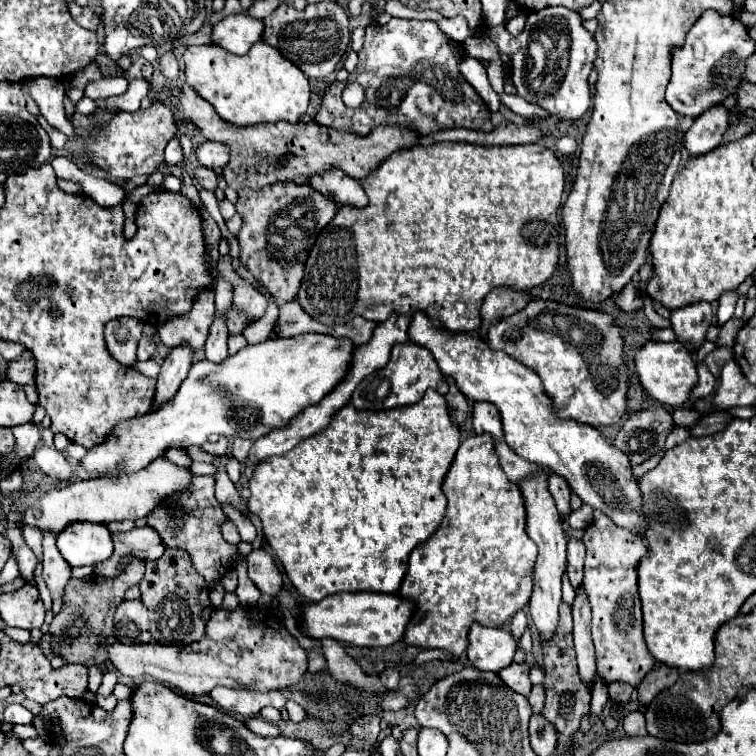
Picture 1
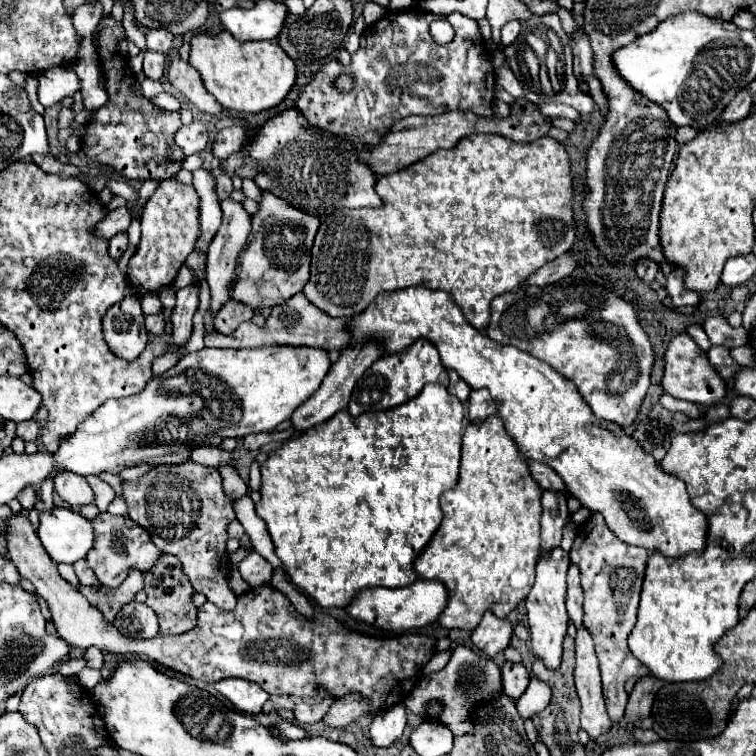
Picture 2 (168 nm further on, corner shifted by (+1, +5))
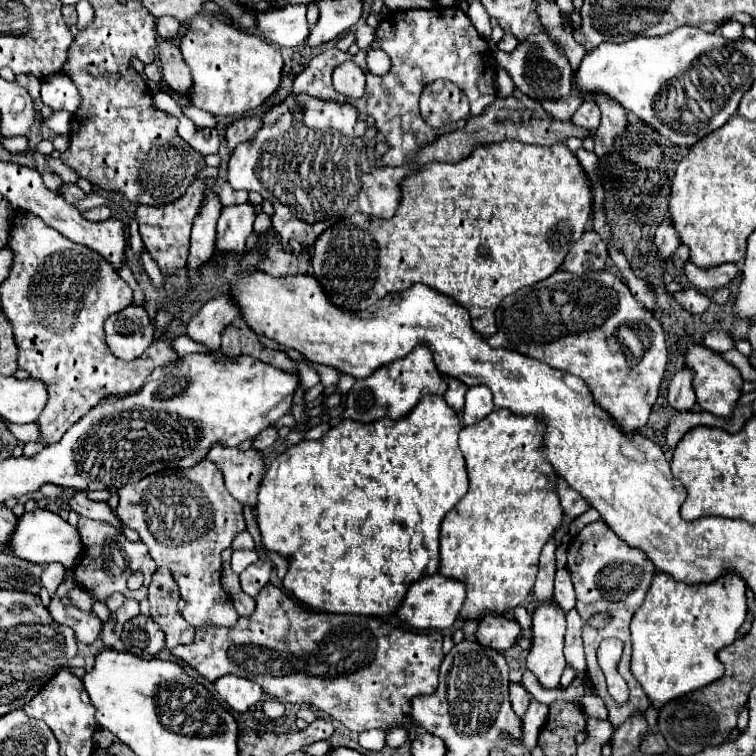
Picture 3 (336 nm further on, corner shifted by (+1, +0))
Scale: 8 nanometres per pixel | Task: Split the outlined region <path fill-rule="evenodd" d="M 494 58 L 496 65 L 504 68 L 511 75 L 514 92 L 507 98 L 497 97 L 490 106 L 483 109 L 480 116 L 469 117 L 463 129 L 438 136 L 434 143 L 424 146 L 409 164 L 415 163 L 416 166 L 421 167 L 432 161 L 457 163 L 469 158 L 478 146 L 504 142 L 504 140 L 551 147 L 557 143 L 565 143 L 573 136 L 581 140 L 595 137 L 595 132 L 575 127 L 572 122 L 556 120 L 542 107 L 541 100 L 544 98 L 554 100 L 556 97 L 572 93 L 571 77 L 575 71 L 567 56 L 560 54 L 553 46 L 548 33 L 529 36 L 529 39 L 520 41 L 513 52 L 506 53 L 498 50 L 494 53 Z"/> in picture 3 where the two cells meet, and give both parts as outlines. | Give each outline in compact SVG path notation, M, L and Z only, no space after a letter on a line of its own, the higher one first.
M548 33L529 36L529 39L520 41L513 52L506 53L498 50L494 53L496 65L511 75L514 87L527 94L530 98L538 100L554 100L556 97L572 93L572 73L574 69L567 56L560 54L551 43Z
M514 87L513 93L510 93L507 98L497 97L490 106L483 109L480 116L469 117L463 129L438 136L434 143L424 146L409 164L415 163L416 166L421 167L432 161L457 163L469 158L478 146L504 142L504 140L551 147L557 143L565 143L573 136L584 140L595 137L595 132L575 127L572 122L556 120L543 109L541 100L530 98Z

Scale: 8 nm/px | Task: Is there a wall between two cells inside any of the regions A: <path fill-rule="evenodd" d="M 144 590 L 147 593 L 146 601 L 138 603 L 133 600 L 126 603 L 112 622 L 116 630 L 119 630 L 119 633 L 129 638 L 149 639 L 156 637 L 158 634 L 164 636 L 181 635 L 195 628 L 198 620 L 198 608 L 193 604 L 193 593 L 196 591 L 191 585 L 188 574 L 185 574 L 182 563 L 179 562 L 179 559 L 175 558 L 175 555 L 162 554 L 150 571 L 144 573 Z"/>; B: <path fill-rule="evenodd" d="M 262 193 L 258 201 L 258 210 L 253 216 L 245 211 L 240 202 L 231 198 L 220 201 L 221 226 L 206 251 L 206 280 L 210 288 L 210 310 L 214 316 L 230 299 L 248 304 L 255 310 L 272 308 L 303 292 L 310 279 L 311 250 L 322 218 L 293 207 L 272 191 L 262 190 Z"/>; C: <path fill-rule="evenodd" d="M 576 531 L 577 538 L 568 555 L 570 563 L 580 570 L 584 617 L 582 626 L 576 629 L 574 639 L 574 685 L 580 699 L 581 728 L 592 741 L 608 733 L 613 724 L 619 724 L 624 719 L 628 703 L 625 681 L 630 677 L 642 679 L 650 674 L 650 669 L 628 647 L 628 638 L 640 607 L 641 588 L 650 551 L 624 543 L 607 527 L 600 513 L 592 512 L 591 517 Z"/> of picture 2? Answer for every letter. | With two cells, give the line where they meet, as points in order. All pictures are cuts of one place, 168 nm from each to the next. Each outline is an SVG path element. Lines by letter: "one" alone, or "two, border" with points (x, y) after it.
A: two, border (144, 603), (156, 615), (159, 633)
B: two, border (251, 216), (249, 234), (235, 260), (235, 276), (231, 286), (232, 298)
C: two, border (582, 626), (588, 631), (593, 641), (601, 679), (603, 702), (608, 717), (614, 723)

